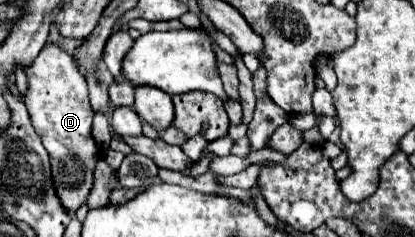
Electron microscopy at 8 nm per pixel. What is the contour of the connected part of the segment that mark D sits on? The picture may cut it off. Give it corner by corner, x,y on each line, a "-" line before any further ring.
45,45
37,59
25,69
25,75
29,87
23,93
23,101
27,105
31,125
49,153
55,193
59,193
63,207
67,207
69,213
75,213
93,189
93,171
103,155
103,149
91,135
93,109
89,105
87,81
73,57
57,45

